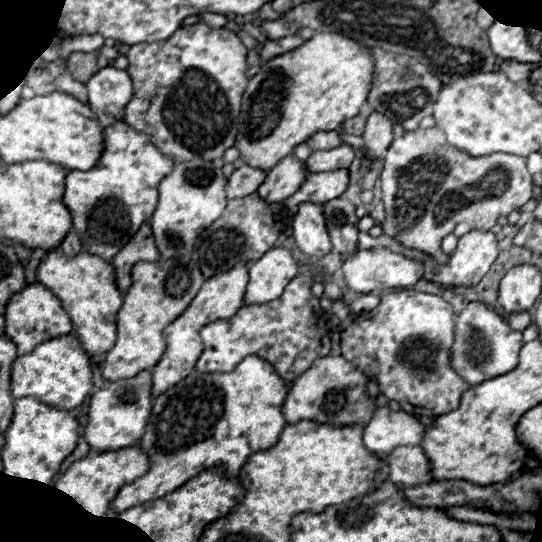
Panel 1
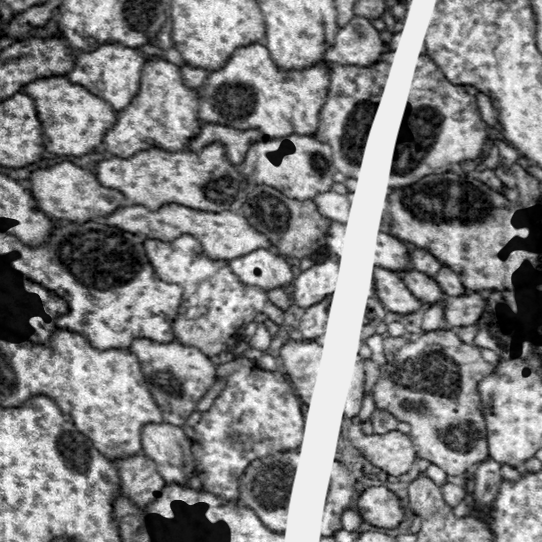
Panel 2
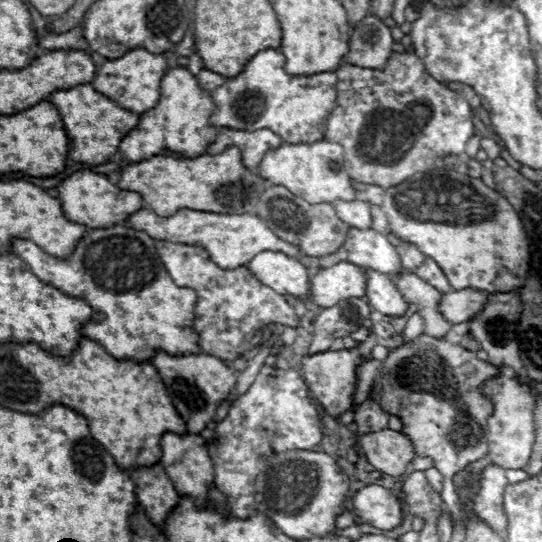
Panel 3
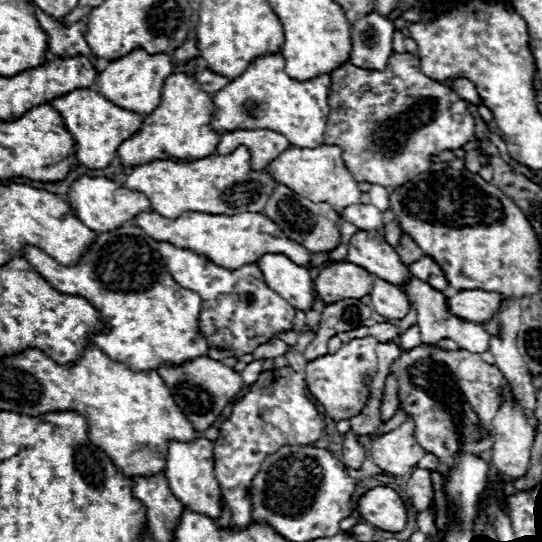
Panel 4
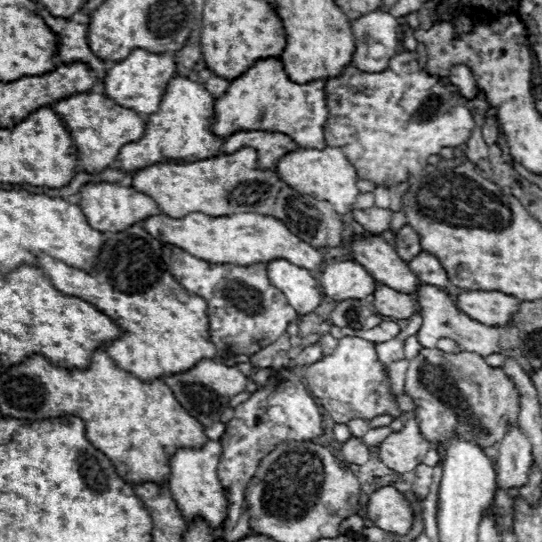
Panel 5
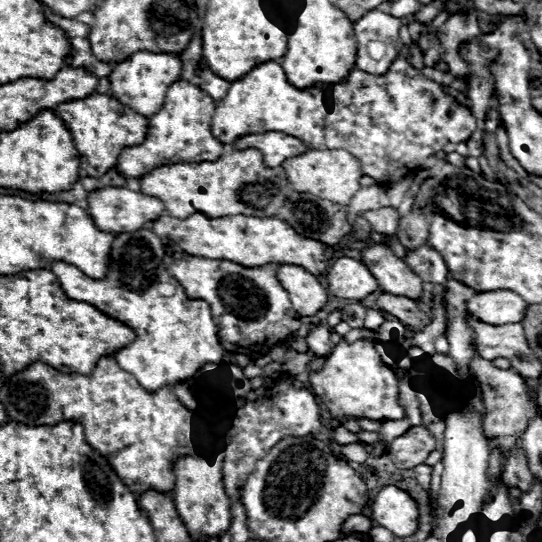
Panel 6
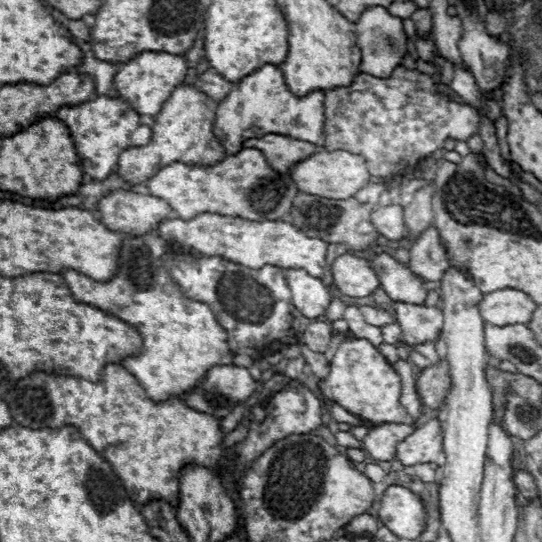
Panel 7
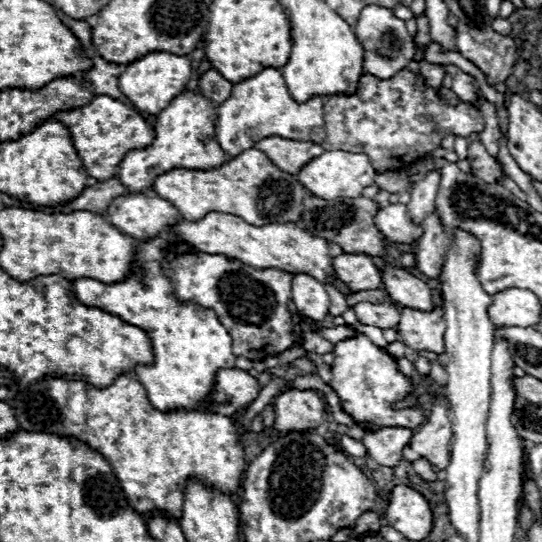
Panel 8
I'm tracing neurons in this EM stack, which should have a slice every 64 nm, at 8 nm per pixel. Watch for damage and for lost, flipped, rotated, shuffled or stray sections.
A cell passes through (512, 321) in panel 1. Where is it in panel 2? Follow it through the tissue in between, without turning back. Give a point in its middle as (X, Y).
(351, 520)

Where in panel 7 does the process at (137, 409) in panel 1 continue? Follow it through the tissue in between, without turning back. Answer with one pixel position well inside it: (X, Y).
(127, 212)

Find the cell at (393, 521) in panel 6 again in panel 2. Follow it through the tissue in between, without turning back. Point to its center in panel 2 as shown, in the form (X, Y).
(378, 506)

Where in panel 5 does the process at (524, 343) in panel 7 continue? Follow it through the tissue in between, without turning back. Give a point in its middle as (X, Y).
(441, 319)

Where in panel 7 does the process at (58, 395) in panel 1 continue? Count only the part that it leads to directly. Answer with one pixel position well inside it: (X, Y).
(101, 129)

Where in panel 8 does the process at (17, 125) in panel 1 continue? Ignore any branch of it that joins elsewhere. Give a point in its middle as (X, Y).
(327, 59)

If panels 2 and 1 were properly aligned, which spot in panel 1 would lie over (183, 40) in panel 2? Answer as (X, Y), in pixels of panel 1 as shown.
(37, 237)

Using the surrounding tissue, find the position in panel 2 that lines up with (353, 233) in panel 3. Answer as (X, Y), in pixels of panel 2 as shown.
(339, 230)

